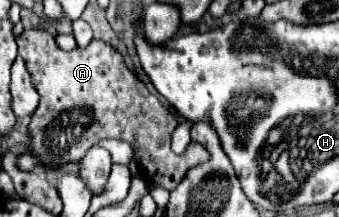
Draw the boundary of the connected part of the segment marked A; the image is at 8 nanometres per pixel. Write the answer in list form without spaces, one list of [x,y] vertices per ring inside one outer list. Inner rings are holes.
[[[26,29],[16,37],[16,43],[18,55],[26,61],[32,85],[36,85],[40,95],[40,103],[28,125],[38,163],[44,161],[46,167],[60,167],[80,161],[82,153],[102,139],[122,139],[138,143],[142,175],[172,191],[192,165],[208,159],[208,151],[194,142],[184,155],[172,153],[170,137],[178,123],[176,117],[158,97],[148,93],[144,83],[128,71],[122,55],[108,43],[94,39],[86,49],[76,47],[66,53],[58,47],[52,33],[40,29]]]

